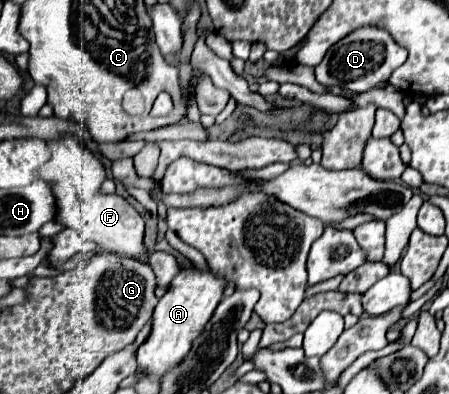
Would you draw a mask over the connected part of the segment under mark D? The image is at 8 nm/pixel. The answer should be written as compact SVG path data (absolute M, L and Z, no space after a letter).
M359 28L327 50L323 62L315 68L315 76L325 86L341 86L353 92L365 92L381 82L387 82L391 72L399 68L405 58L407 52L395 44L389 32L383 32L381 28Z

